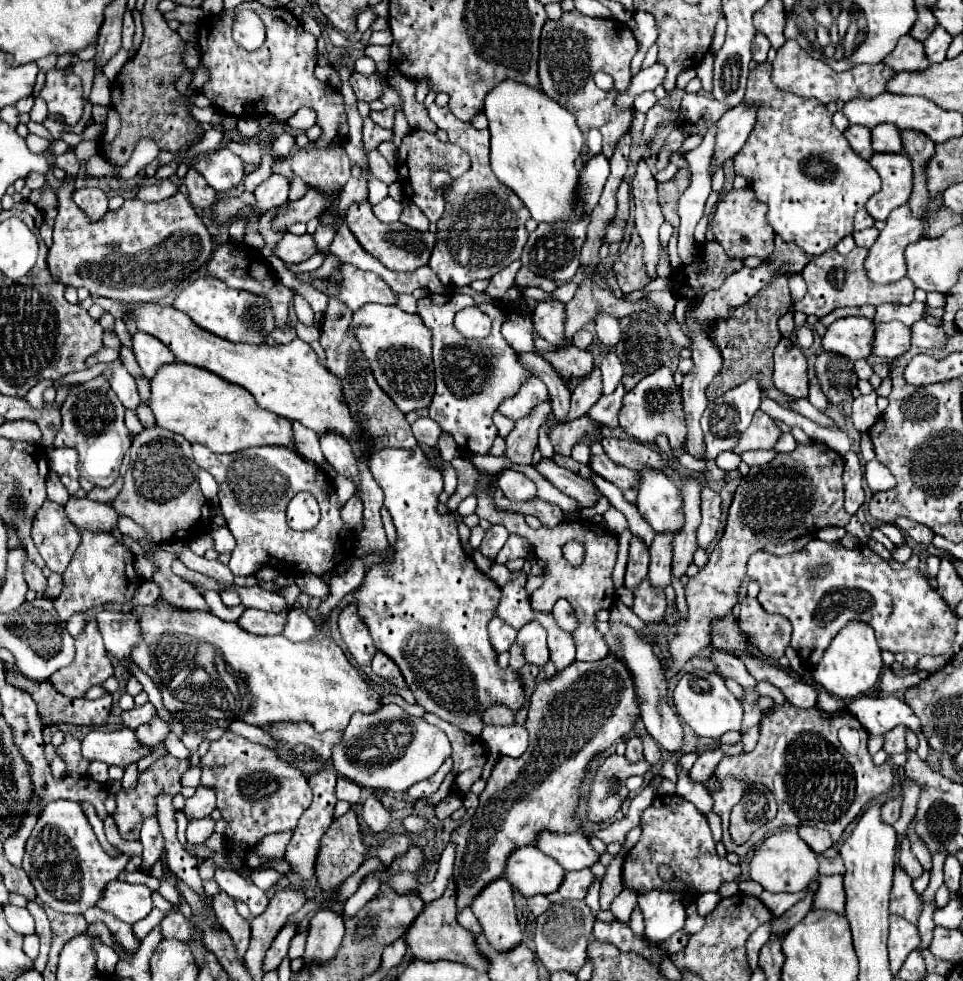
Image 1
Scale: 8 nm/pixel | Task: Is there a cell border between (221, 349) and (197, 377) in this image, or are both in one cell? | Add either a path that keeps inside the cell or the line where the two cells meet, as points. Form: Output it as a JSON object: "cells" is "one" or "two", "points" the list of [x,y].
{"cells":"two","points":[[176,361],[210,370],[213,374],[217,374],[217,376],[233,384],[243,386],[245,390],[251,392],[253,397]]}

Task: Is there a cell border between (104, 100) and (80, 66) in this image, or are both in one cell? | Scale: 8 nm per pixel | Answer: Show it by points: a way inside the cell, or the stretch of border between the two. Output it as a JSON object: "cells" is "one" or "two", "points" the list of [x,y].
{"cells":"two","points":[[89,100],[91,89],[93,86],[94,76],[97,70]]}

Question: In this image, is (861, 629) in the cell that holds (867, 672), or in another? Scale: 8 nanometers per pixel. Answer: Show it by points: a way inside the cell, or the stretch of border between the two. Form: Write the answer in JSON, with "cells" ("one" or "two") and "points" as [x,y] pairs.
{"cells":"one","points":[[862,651]]}

